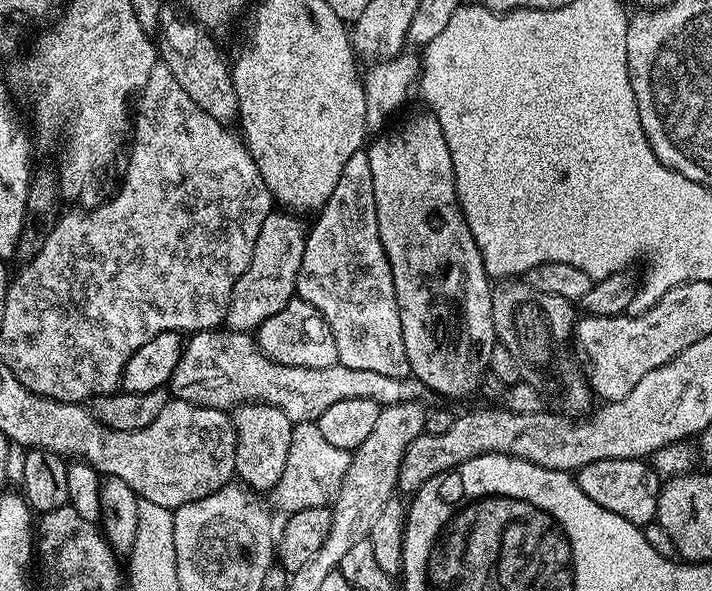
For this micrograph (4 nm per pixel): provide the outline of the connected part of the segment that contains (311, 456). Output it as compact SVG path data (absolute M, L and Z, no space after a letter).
M315 422L293 424L286 466L271 489L272 500L284 514L307 508L325 507L335 497L341 482L344 481L349 463L350 453L338 450L338 446L330 446L330 442L326 442L326 437L322 434L322 430L318 430Z

